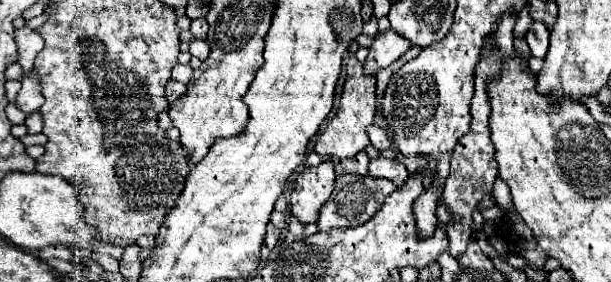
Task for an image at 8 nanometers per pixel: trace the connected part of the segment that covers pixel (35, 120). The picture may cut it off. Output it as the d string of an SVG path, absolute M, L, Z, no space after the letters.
M37 111L28 115L25 119L25 125L28 129L28 134L38 134L43 129L42 115Z

